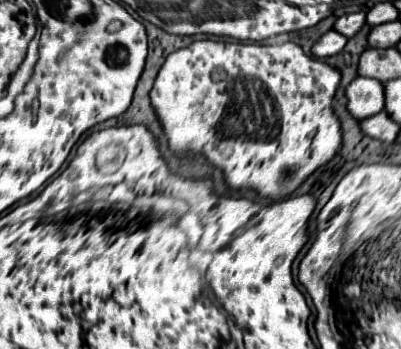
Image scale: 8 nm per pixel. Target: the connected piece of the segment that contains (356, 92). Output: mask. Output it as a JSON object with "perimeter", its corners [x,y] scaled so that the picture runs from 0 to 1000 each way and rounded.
{"perimeter":[[[893,218],[868,252],[868,315],[883,338],[923,338],[958,315],[958,241],[938,235],[933,223]]]}

